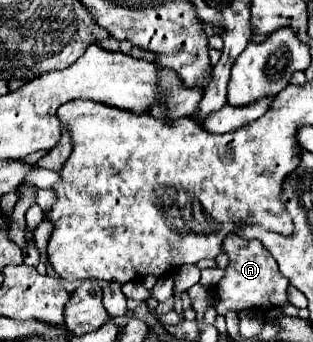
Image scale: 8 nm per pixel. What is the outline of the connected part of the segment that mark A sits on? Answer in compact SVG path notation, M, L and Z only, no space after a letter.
M230 233L224 239L224 253L228 255L228 265L224 277L216 283L216 313L226 315L228 311L256 311L264 313L268 307L282 307L288 303L290 281L280 273L274 257L258 239L242 239L236 233Z

